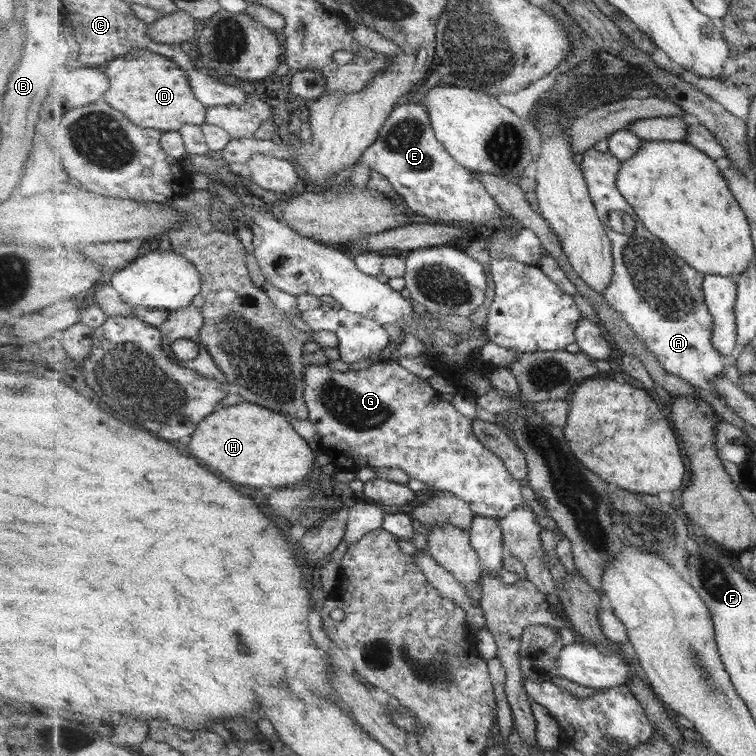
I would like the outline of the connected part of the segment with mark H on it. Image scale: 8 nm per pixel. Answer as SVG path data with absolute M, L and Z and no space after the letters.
M247 400L217 408L200 422L189 448L211 470L217 470L233 482L257 488L297 484L307 474L312 477L315 462L309 442L297 434L285 416Z

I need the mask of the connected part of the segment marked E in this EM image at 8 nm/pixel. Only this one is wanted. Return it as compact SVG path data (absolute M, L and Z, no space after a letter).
M417 103L396 105L379 138L365 150L360 162L386 177L392 188L405 200L411 212L434 219L437 223L474 229L478 226L499 228L505 211L483 186L473 171L465 168L443 146L433 130L425 106Z

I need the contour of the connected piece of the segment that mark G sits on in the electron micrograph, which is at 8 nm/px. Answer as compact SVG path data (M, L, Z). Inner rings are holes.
M388 359L366 369L331 371L327 365L306 365L304 399L320 442L329 448L331 463L340 470L355 472L363 467L401 469L412 478L425 482L434 491L447 490L468 502L475 515L496 519L509 516L525 504L523 485L505 466L499 455L485 446L474 433L473 419L463 416L451 401L443 400L426 379L407 370L404 363Z

